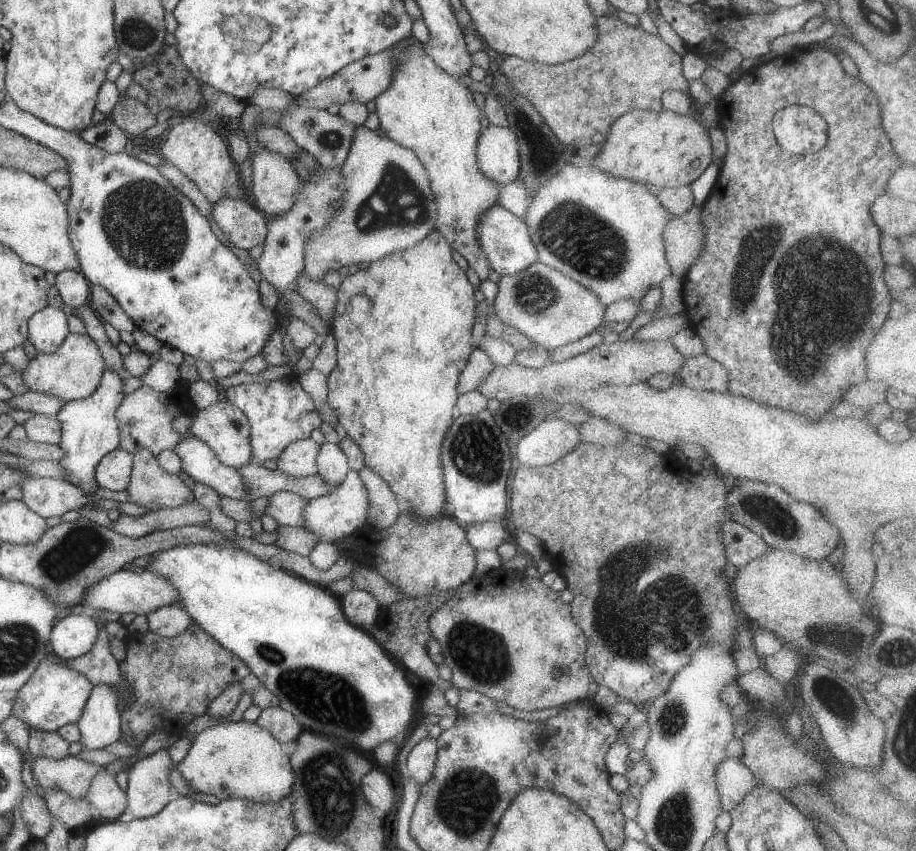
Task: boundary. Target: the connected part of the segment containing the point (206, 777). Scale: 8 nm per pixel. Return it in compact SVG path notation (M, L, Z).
M243 719L219 722L218 725L207 727L195 734L187 754L175 767L194 791L213 795L220 801L239 798L254 803L274 803L289 794L294 779L290 757L281 751L280 742L277 742L269 732L259 728L256 722L245 722Z

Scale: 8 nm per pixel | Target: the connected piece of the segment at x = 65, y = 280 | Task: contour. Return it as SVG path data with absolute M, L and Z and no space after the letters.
M73 269L70 271L61 271L55 275L55 284L61 300L71 306L77 308L83 303L89 303L90 285L86 278Z

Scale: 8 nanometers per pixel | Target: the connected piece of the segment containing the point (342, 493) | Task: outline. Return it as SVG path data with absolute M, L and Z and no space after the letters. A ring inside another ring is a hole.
M346 472L344 480L328 495L311 499L301 511L302 526L316 534L319 541L335 543L342 537L353 537L353 532L366 522L367 496L362 480L355 472Z

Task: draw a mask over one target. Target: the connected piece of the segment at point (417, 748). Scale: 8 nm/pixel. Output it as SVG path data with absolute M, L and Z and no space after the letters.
M429 736L415 744L405 758L407 777L412 778L420 786L431 778L436 759L436 739Z

